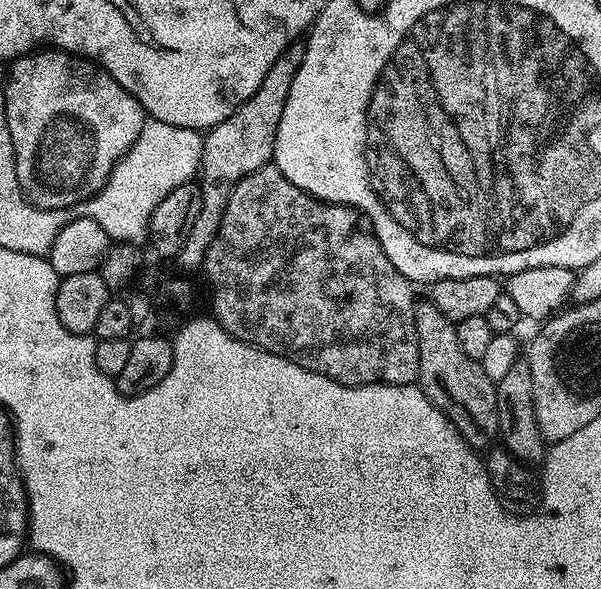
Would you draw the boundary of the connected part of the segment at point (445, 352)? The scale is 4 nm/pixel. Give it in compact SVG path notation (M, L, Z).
M428 303L418 304L415 331L419 339L417 381L421 390L435 407L439 407L439 411L443 411L443 415L447 415L447 419L451 419L451 423L455 423L459 435L463 435L471 448L488 450L499 437L496 384L487 377L481 362L471 359L471 355L466 355L463 347L459 347L457 326L454 321L447 319L447 315L443 315L443 311Z

